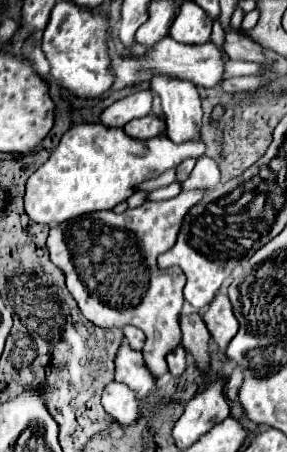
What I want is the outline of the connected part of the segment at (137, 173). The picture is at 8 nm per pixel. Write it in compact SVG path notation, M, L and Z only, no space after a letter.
M101 122L77 124L61 136L59 146L51 152L49 160L29 176L25 184L25 212L37 224L57 226L89 212L111 210L127 200L135 186L145 178L159 176L181 164L185 158L197 158L205 154L205 148L203 138L181 144L167 138L135 140L121 128L105 128Z

